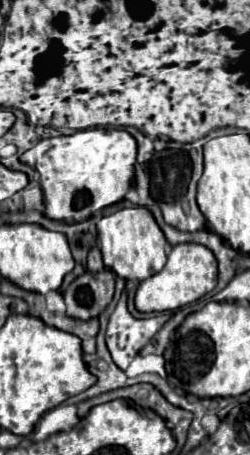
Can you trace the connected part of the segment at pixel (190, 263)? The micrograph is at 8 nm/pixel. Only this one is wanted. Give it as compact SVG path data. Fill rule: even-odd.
M198 243L174 245L164 269L160 273L140 281L138 291L136 291L136 309L144 311L144 313L178 309L182 305L188 305L192 301L200 299L202 295L210 293L216 287L216 279L218 279L218 265L216 265L214 253L208 247L198 245Z

